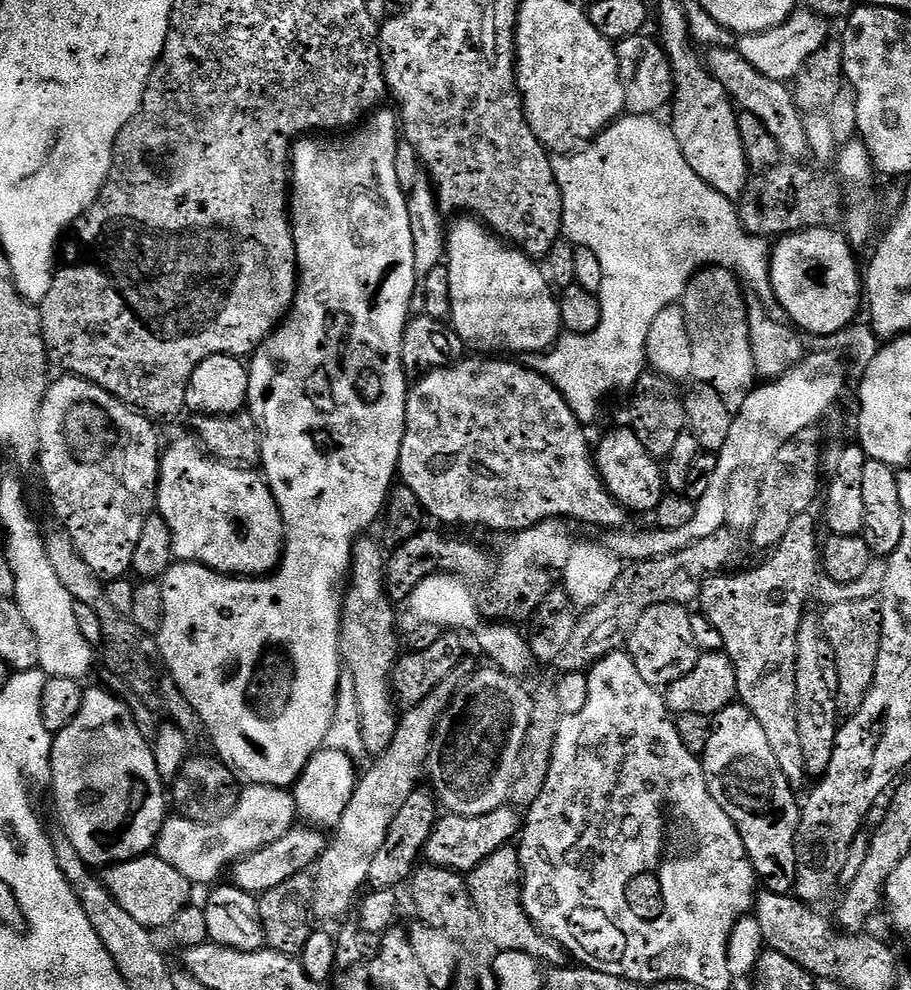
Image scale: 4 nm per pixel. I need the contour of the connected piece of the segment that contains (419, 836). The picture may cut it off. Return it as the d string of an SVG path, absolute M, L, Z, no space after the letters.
M417 787L416 791L406 798L402 810L398 810L394 822L390 822L390 834L382 842L378 855L370 866L367 887L371 891L399 889L399 884L407 885L411 881L412 873L416 871L424 855L424 847L434 830L438 819L438 801L427 787Z

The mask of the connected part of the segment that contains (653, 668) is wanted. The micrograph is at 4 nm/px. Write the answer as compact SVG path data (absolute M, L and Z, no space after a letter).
M659 604L638 618L638 626L634 626L630 634L626 651L638 675L649 686L666 690L678 682L678 678L686 678L686 674L690 674L690 670L694 670L699 662L702 653L694 642L694 633L690 627L692 617L693 613L683 604Z

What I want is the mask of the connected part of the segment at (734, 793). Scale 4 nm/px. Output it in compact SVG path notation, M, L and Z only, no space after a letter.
M734 702L716 713L702 763L710 794L736 824L759 883L769 892L789 895L796 886L796 831L801 805L798 800L796 804L797 793L786 782L786 774L774 762L770 741L758 718L743 704Z

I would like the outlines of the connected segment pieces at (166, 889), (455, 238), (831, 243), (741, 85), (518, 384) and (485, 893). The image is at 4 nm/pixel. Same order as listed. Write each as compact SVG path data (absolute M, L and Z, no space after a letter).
M155 854L139 856L103 869L102 881L109 894L118 902L118 906L122 906L122 910L126 910L126 914L130 914L134 922L149 930L167 929L174 914L178 914L178 910L185 908L193 899L192 881L178 874L174 866L162 862L162 858Z
M460 218L446 232L446 263L452 299L452 329L462 338L465 349L476 354L535 354L546 352L562 335L560 301L551 284L546 282L540 264L525 256L519 248L509 246L475 218Z
M832 228L806 229L804 232L784 235L775 241L770 265L773 294L777 296L782 310L786 310L789 321L801 333L812 336L834 335L857 319L856 311L862 308L862 268L856 265L855 255L857 253L848 243L847 236Z
M713 48L707 53L706 67L713 78L728 91L737 109L754 114L762 121L762 126L770 130L770 134L778 142L781 157L789 161L804 162L809 159L806 146L806 130L802 130L803 115L796 107L793 89L783 80L766 78L766 74L758 74L746 58L736 48Z
M465 358L459 364L451 364L448 368L428 372L419 377L408 389L406 402L406 422L404 437L400 451L399 479L403 487L414 490L418 494L418 502L422 502L425 513L444 524L469 524L472 528L489 528L492 532L508 532L515 534L534 526L543 520L563 518L569 522L581 520L584 524L593 524L603 530L620 530L630 519L629 513L606 490L602 478L596 472L596 461L593 449L588 448L588 436L585 425L578 422L574 410L562 398L562 394L542 374L538 374L527 363L515 364L512 358Z
M509 846L490 854L486 862L479 864L473 872L467 873L466 879L468 893L471 894L472 902L482 918L483 939L489 940L496 952L521 952L534 957L537 962L552 964L548 966L565 963L564 949L536 929L536 925L526 914L524 903L520 901L520 854L515 847Z

